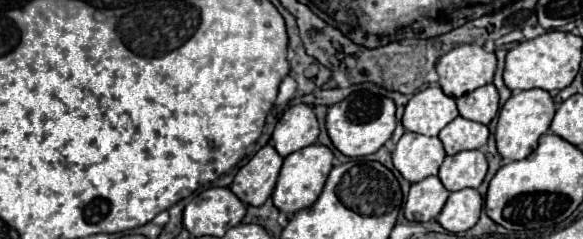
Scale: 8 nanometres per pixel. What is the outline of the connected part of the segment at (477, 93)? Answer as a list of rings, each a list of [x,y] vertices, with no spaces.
[[[493,84],[481,86],[469,94],[463,94],[461,98],[457,98],[457,108],[463,118],[481,122],[487,126],[499,112],[499,92]]]

